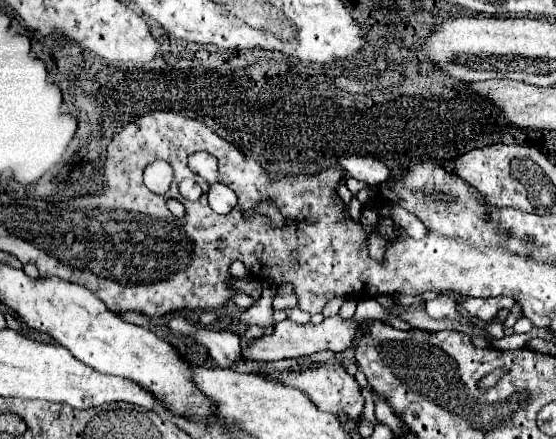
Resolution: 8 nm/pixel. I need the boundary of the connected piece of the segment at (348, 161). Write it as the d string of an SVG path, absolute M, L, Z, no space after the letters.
M342 157L340 165L350 177L366 181L368 185L382 185L392 179L392 171L372 157Z

